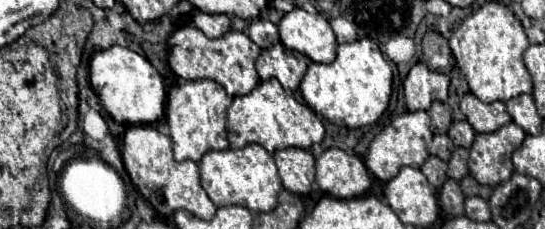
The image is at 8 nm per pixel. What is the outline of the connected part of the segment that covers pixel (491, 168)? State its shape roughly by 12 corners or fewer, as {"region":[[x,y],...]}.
{"region":[[513,121],[477,133],[469,171],[495,187],[513,175],[511,155],[525,131]]}

